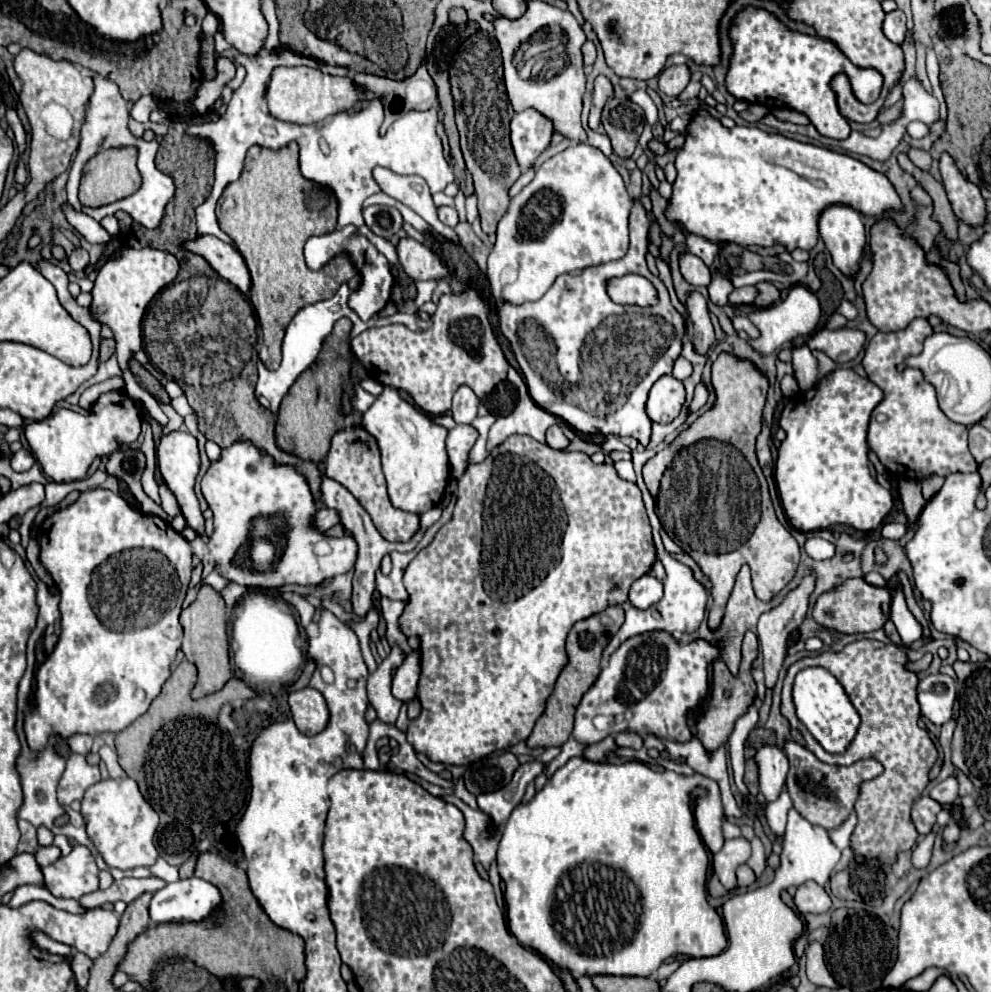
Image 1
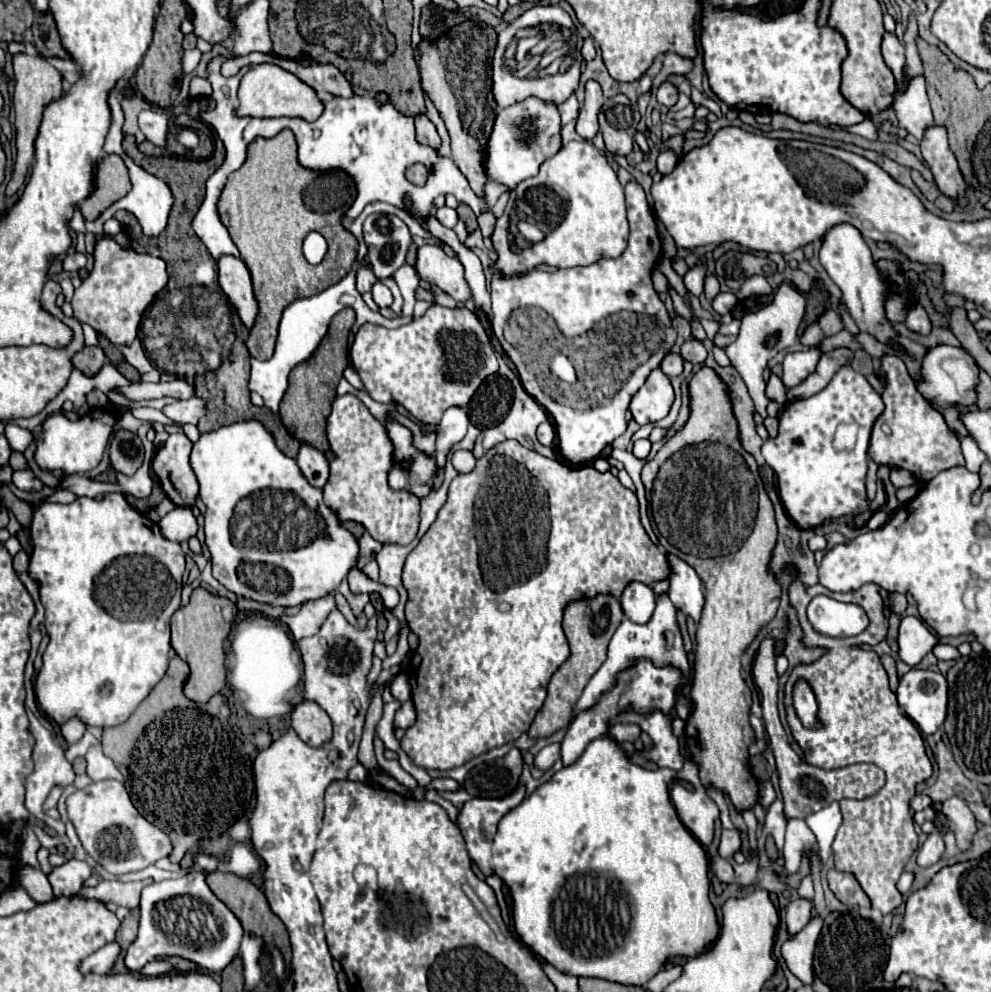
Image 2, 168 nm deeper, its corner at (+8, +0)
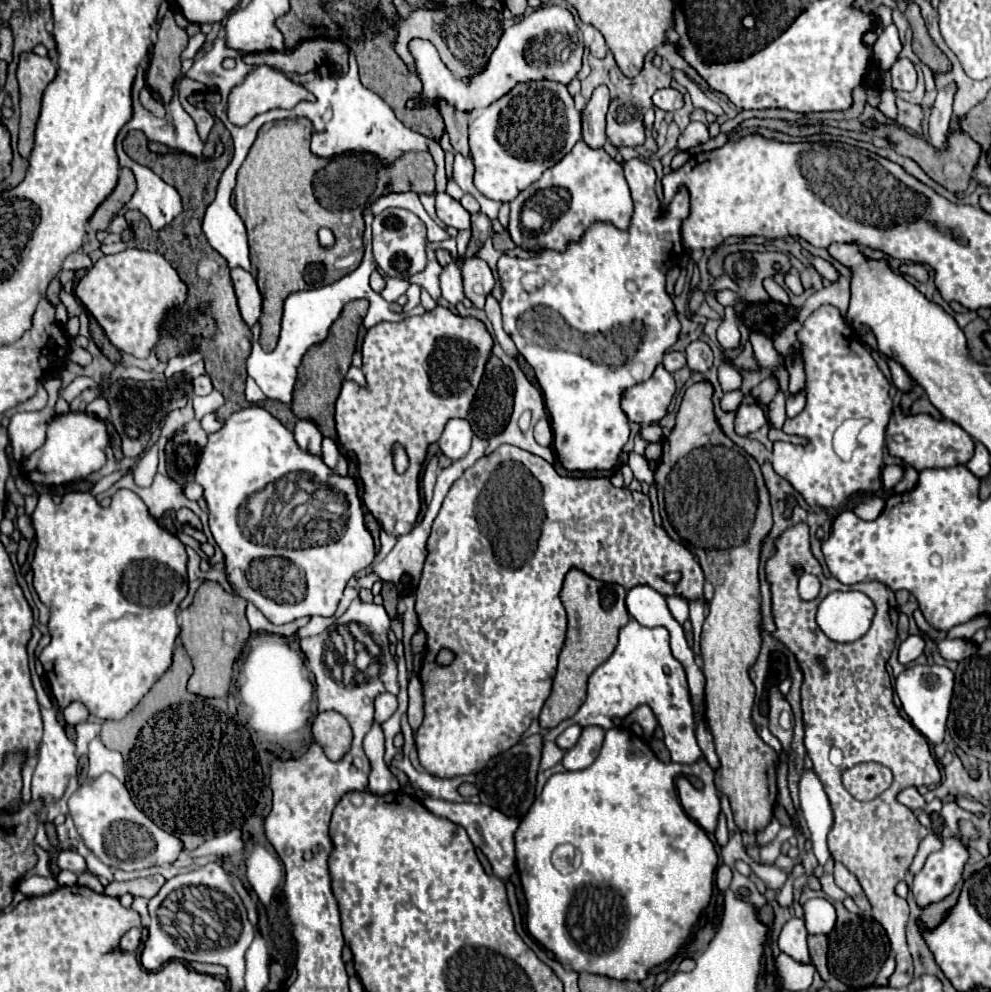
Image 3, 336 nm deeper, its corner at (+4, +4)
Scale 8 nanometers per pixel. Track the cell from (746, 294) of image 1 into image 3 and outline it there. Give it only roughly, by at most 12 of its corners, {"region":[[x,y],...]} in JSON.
{"region":[[765,278],[771,300],[789,304],[789,296],[773,278]]}

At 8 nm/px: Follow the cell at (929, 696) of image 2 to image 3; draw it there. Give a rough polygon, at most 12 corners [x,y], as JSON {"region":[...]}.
{"region":[[909,666],[895,692],[931,742],[945,736],[953,697],[947,666]]}

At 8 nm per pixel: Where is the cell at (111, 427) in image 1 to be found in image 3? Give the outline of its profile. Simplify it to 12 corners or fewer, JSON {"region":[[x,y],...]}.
{"region":[[55,416],[23,474],[47,486],[105,464],[105,422]]}

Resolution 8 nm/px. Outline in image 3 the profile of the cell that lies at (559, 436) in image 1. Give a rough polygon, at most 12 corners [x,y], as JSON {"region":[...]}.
{"region":[[547,418],[535,424],[535,440],[551,446],[553,432]]}

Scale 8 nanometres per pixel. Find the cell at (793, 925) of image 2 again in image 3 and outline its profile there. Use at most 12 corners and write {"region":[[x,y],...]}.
{"region":[[791,918],[781,934],[781,952],[809,962],[803,918]]}

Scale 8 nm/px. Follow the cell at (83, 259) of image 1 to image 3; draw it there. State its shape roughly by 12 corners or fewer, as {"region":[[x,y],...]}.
{"region":[[73,252],[65,262],[65,270],[91,268],[85,252]]}

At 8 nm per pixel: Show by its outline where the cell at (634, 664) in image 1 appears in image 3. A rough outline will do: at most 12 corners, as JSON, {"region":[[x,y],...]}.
{"region":[[585,726],[577,744],[565,752],[567,770],[583,770],[593,764],[603,730]]}

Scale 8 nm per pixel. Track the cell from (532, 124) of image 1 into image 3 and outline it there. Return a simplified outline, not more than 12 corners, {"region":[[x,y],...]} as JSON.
{"region":[[517,84],[469,122],[477,190],[511,202],[581,138],[567,88]]}

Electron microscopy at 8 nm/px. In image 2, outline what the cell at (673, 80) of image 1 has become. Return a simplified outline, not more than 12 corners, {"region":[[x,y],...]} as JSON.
{"region":[[663,82],[657,90],[657,102],[673,106],[677,102],[677,88]]}

